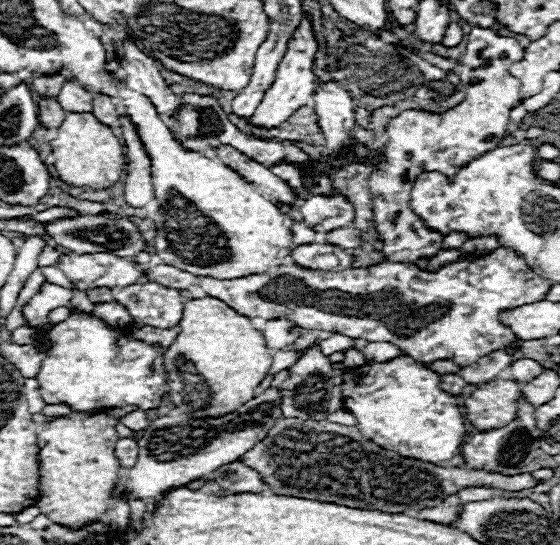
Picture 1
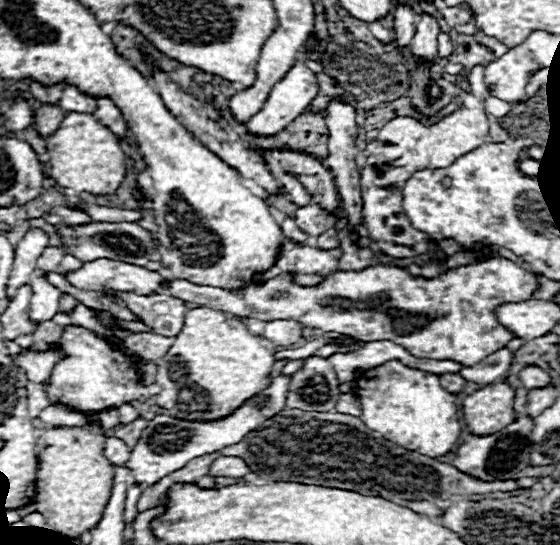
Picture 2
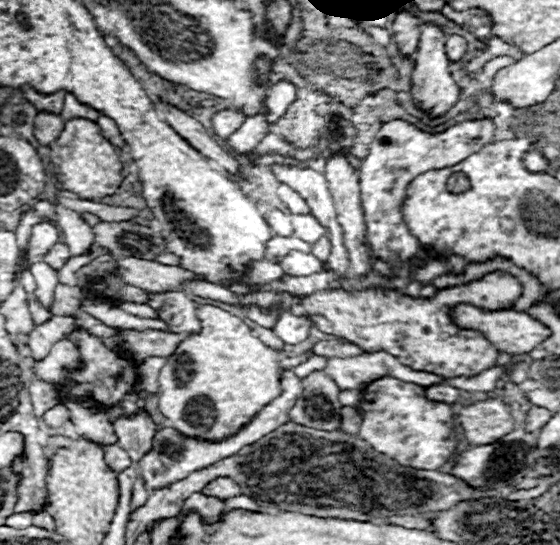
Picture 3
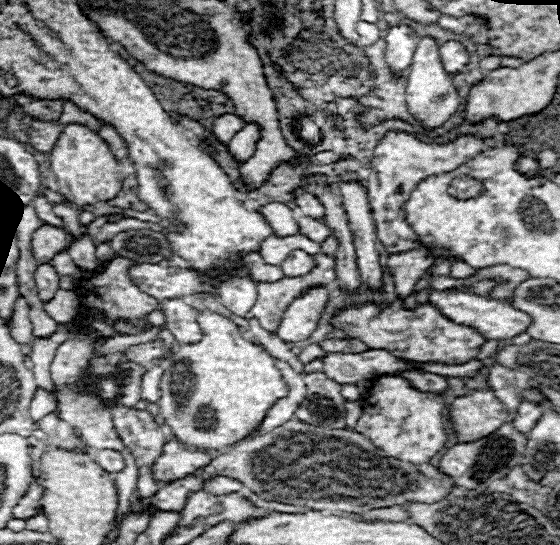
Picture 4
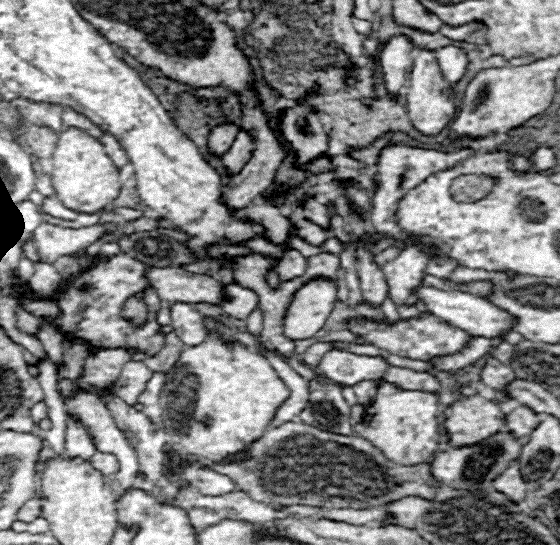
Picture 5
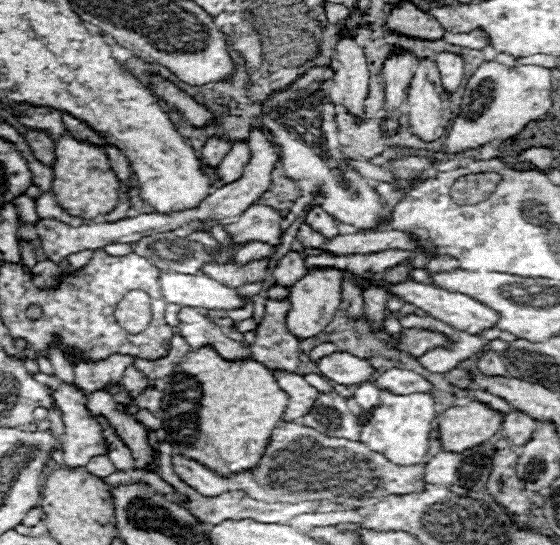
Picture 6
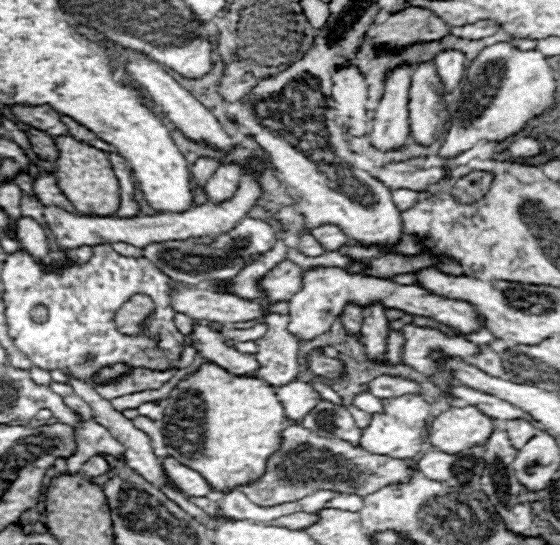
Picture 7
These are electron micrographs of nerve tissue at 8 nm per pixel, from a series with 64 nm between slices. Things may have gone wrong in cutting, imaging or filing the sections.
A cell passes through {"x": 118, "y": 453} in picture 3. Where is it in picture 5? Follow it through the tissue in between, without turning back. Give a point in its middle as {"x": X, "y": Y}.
{"x": 107, "y": 464}

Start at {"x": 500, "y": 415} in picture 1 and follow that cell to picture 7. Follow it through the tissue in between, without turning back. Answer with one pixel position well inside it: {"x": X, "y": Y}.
{"x": 462, "y": 428}

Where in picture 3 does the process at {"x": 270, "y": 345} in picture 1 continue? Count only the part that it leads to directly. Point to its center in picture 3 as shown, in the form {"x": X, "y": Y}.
{"x": 293, "y": 330}

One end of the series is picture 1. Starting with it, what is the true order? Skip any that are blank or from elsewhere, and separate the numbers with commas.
1, 2, 3, 4, 5, 6, 7

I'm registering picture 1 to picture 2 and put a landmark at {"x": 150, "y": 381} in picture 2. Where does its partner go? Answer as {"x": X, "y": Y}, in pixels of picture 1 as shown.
{"x": 155, "y": 382}

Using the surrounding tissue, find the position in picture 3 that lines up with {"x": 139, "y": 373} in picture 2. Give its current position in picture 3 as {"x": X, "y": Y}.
{"x": 144, "y": 370}

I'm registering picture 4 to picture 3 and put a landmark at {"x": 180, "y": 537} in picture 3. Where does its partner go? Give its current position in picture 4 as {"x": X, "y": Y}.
{"x": 187, "y": 534}

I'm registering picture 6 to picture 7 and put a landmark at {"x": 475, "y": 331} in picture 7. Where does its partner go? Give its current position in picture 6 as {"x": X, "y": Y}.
{"x": 472, "y": 325}

